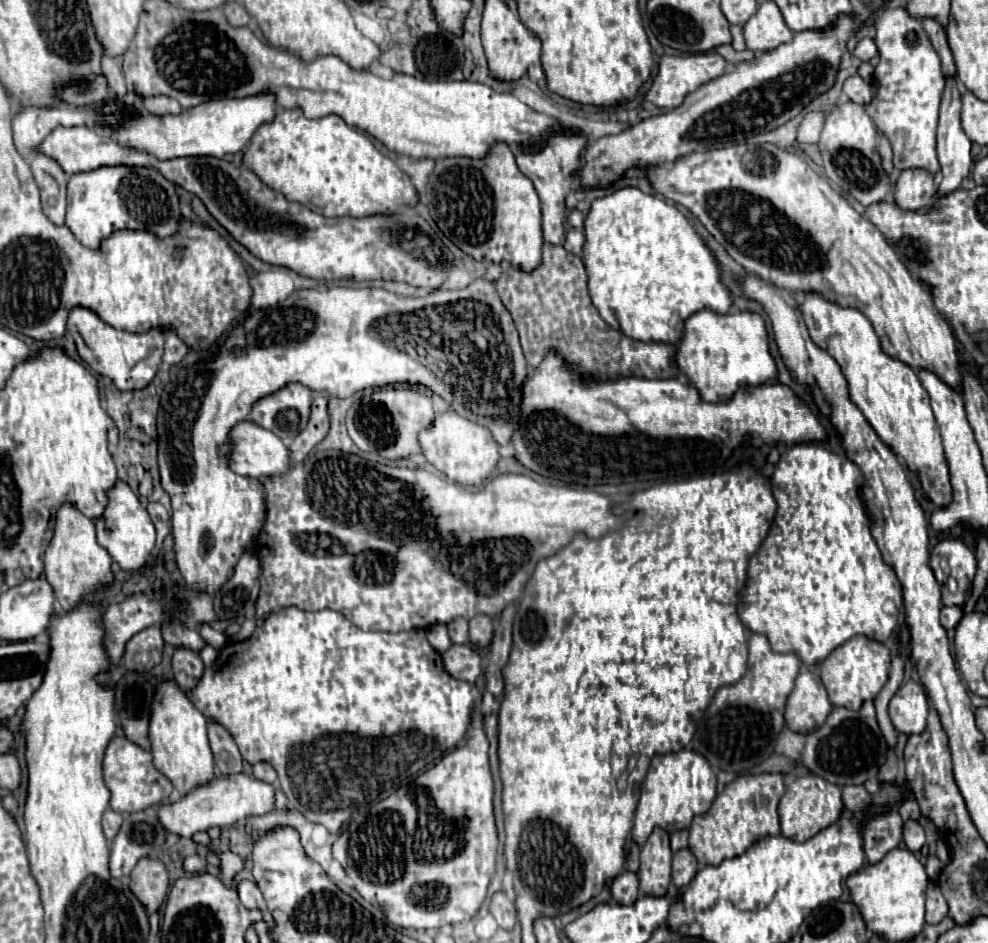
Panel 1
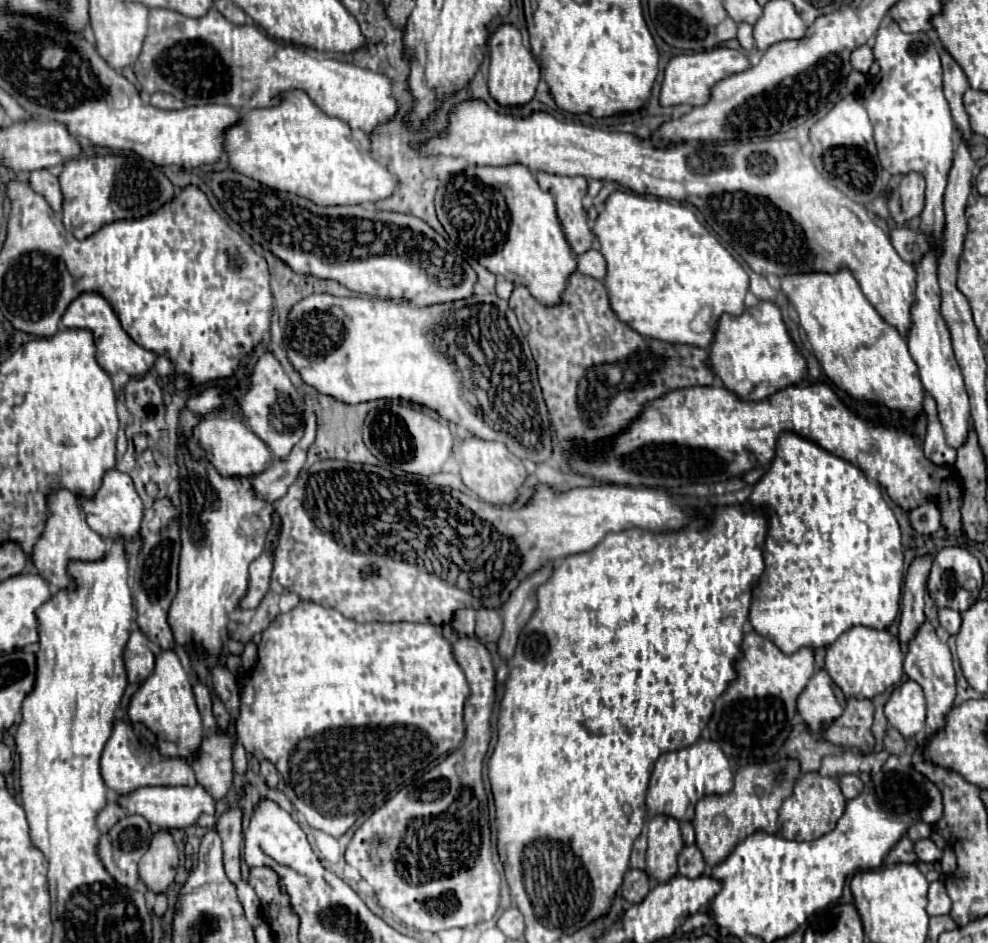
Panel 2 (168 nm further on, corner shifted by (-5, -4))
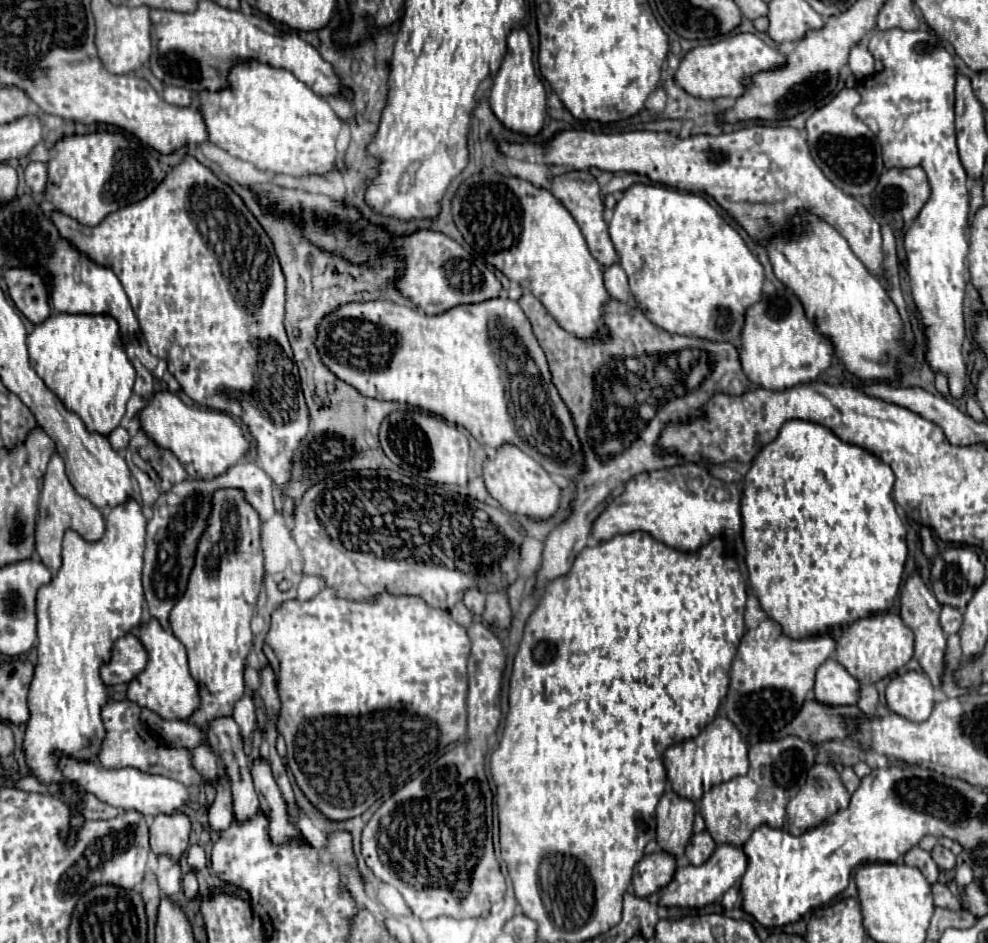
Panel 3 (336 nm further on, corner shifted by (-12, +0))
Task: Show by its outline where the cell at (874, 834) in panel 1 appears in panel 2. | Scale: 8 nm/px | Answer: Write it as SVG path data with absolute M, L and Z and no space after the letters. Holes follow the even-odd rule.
M904 835L892 849L890 853L886 855L886 865L896 865L896 863L916 863L918 857L916 853L912 851L912 841L908 835Z

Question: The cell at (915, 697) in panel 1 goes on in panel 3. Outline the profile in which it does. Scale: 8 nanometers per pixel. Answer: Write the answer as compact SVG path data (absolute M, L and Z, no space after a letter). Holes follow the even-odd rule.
M905 671L891 679L885 689L885 699L897 715L909 717L911 721L925 721L935 705L935 689L927 675Z

